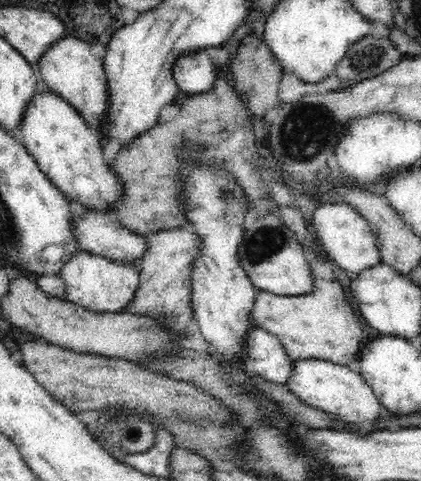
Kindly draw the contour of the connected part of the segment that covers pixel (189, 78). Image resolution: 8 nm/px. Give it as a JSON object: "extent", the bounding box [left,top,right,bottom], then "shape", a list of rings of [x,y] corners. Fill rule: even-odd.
{"extent":[173,51,217,94],"shape":[[[205,51],[176,58],[173,77],[180,94],[203,94],[211,90],[217,76],[215,65]]]}

